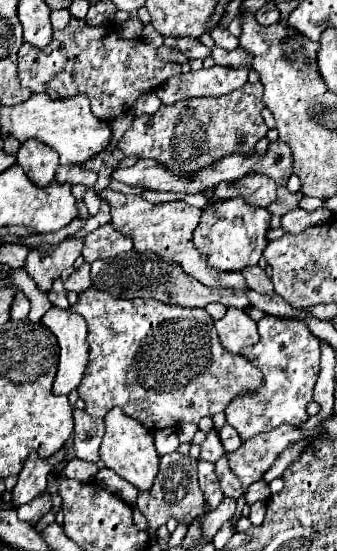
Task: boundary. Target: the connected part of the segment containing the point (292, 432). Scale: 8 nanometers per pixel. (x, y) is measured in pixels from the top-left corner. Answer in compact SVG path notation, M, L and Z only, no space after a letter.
M277 426L269 432L257 434L251 440L245 440L241 444L241 448L237 448L235 452L229 454L229 464L231 470L235 472L235 476L241 480L243 484L243 496L237 501L237 508L233 515L234 519L234 532L236 532L236 524L241 518L242 510L245 505L245 494L247 488L259 480L275 462L277 456L283 454L283 450L293 444L293 442L303 442L307 440L307 434L297 428L297 426Z

